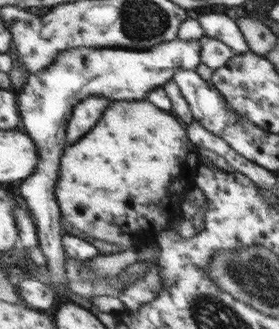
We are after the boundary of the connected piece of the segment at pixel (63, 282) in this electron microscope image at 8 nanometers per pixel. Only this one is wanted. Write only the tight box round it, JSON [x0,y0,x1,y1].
[19,38,202,291]

